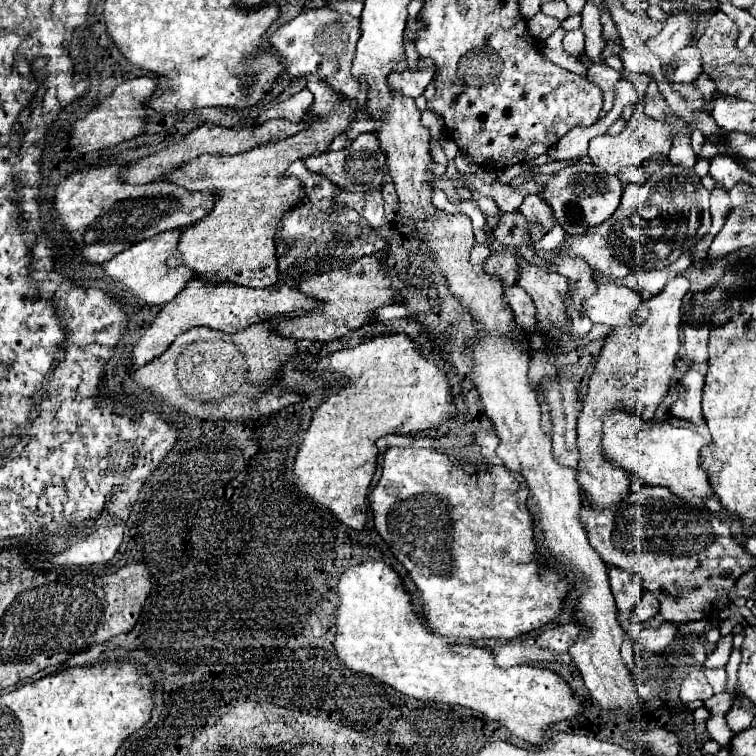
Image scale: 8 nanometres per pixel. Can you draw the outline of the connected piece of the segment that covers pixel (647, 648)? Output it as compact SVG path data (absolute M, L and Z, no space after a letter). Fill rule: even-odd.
M656 614L656 618L650 618L646 622L630 624L628 632L642 646L644 652L652 654L652 652L668 648L670 642L676 638L678 630L668 620L664 620L660 614Z

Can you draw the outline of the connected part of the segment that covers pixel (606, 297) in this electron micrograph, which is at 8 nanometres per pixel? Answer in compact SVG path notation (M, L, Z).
M596 282L594 294L582 302L582 308L592 322L614 328L624 324L626 316L630 316L628 310L632 312L632 296L632 290L626 286L618 286L614 282Z

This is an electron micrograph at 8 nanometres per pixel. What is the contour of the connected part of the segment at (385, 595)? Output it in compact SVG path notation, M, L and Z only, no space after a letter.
M364 560L356 566L344 570L334 588L338 596L338 608L332 618L336 624L334 636L334 654L340 664L352 672L364 672L376 680L390 684L394 690L402 692L408 698L418 700L440 700L444 704L458 704L470 710L480 712L484 719L500 722L514 736L530 742L544 744L548 740L548 726L576 718L580 714L580 700L572 694L570 686L552 670L538 666L512 666L500 668L494 664L488 648L468 646L468 644L450 644L440 634L430 632L428 626L418 618L418 612L412 606L410 594L402 588L396 578L396 572L386 566L382 560Z

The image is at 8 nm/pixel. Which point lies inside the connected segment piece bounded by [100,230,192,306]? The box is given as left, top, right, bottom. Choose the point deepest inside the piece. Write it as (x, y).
(140, 270)

